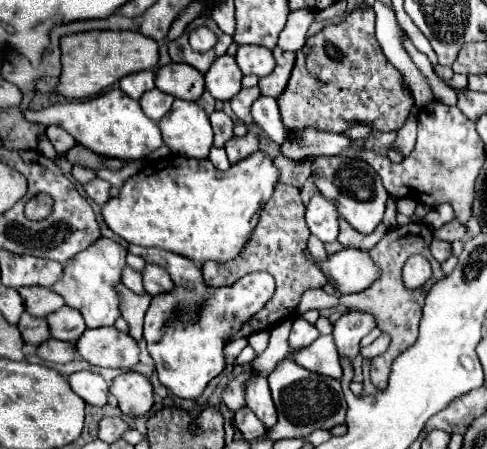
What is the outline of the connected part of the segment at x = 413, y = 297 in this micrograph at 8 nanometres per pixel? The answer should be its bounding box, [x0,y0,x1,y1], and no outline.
[297,223,446,389]

